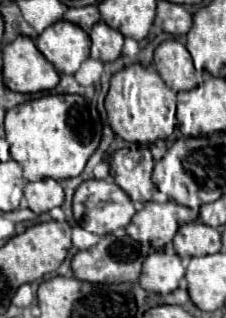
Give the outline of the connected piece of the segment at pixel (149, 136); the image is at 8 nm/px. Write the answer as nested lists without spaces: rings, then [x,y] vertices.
[[[133,63],[111,77],[111,87],[105,97],[109,125],[115,135],[125,141],[153,143],[157,139],[167,139],[175,129],[175,99],[177,93],[163,83],[157,71],[149,71],[143,65]]]

